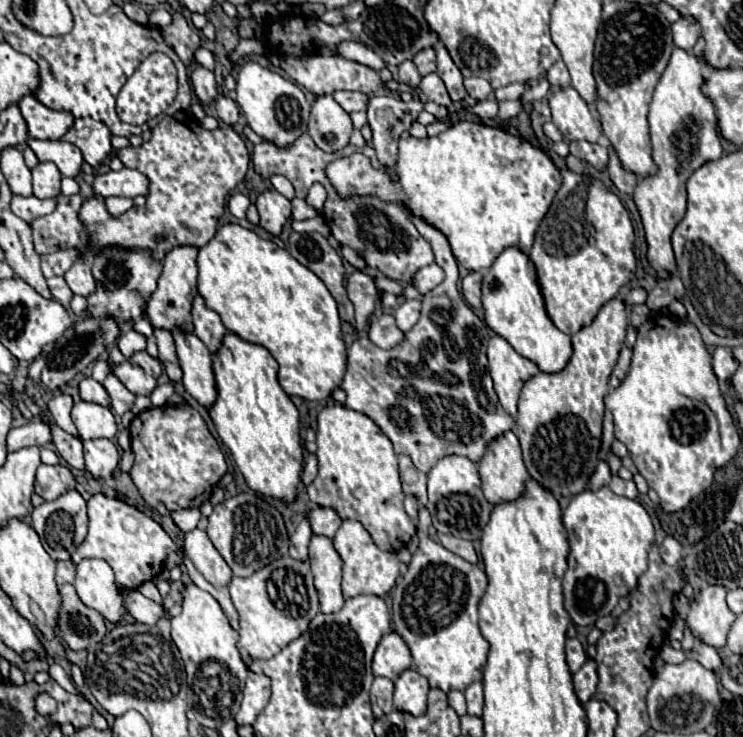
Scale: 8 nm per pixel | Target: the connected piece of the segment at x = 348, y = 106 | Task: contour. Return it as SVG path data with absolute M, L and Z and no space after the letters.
M335 92L335 100L343 106L347 112L357 112L357 110L367 110L369 106L369 96L363 92Z

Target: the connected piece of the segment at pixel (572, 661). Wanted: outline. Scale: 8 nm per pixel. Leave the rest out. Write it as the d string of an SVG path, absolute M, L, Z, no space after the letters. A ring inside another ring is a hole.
M571 638L567 640L567 646L565 646L565 654L567 654L567 664L569 664L569 670L575 674L583 662L587 660L587 654L585 654L585 648L581 646L581 642L577 638Z

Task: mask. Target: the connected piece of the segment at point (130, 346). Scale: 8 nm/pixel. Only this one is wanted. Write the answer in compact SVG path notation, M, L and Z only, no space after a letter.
M129 330L129 332L125 332L125 334L119 338L117 344L119 344L121 352L129 358L133 352L145 350L145 346L147 346L147 338L145 338L143 334L135 332L135 330Z

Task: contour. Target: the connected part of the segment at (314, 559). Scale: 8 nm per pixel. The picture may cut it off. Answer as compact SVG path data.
M311 534L309 558L311 572L315 576L315 588L319 592L321 612L325 614L339 612L345 604L341 590L343 560L339 552L333 548L333 540L327 536Z

